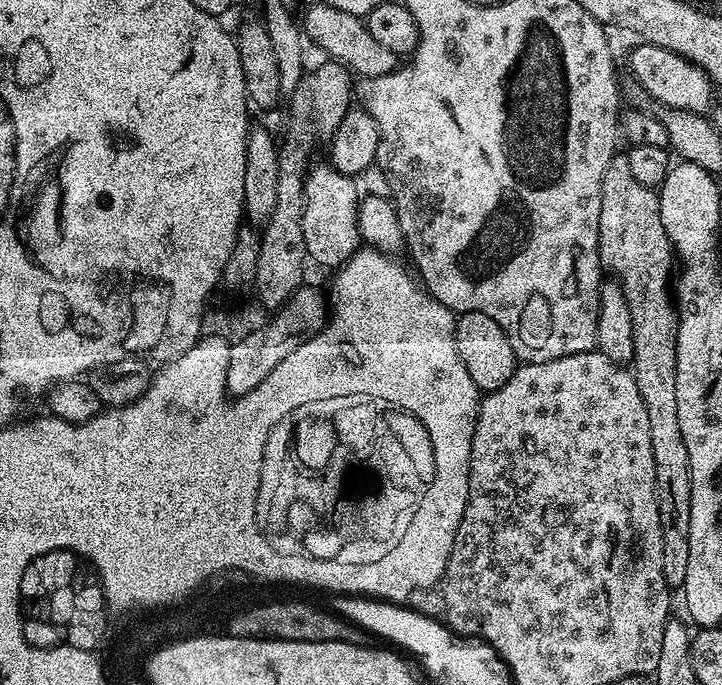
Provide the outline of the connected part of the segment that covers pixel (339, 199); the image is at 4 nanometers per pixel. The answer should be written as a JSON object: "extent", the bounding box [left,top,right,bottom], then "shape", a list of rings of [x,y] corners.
{"extent":[302,163,362,269],"shape":[[[313,163],[304,181],[304,213],[302,214],[302,234],[306,234],[306,250],[313,261],[328,268],[339,269],[356,252],[362,241],[358,230],[358,210],[362,192],[356,189],[353,177],[339,172],[331,163]]]}

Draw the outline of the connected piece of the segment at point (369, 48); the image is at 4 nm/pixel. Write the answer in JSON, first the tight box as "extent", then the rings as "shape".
{"extent":[302,2,398,80],"shape":[[[322,2],[312,4],[302,16],[302,31],[309,41],[312,40],[325,52],[329,61],[340,64],[349,73],[357,77],[373,80],[379,76],[390,74],[398,66],[398,58],[394,50],[386,50],[374,42],[374,34],[370,34],[367,23],[354,14],[346,14],[346,10],[338,10],[334,6],[326,6]]]}

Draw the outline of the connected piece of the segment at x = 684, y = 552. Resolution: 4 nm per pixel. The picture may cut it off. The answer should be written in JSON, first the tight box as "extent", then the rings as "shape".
{"extent":[598,154,692,590],"shape":[[[617,154],[612,157],[610,166],[606,166],[606,174],[602,174],[602,210],[598,214],[598,254],[600,255],[600,267],[605,273],[617,284],[620,284],[622,294],[625,295],[626,303],[630,308],[631,321],[633,323],[633,342],[634,342],[634,352],[633,358],[630,363],[630,371],[632,376],[636,380],[636,385],[638,386],[638,394],[642,394],[642,402],[646,406],[646,414],[650,417],[650,446],[654,450],[654,474],[656,475],[656,501],[658,502],[658,522],[662,522],[662,578],[668,583],[669,589],[680,590],[683,589],[684,583],[686,582],[686,565],[690,562],[690,490],[692,489],[692,479],[690,478],[690,454],[686,454],[686,442],[682,438],[682,426],[678,426],[678,378],[676,377],[676,325],[678,323],[678,308],[674,303],[674,292],[670,285],[674,280],[674,272],[672,276],[672,260],[674,264],[674,253],[672,251],[672,243],[670,238],[666,234],[666,226],[662,226],[662,210],[660,209],[660,198],[655,187],[638,182],[638,178],[634,178],[634,173],[630,170],[630,162],[628,161],[627,155]]]}

